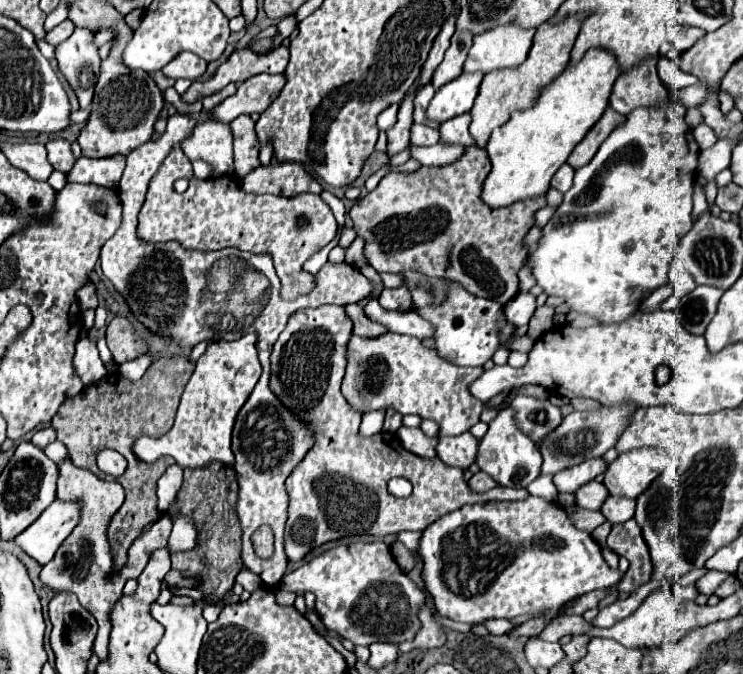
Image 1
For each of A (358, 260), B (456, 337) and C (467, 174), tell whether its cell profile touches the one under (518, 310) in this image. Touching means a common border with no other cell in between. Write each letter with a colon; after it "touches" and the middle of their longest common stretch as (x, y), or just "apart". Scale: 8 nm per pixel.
A: apart
B: touches (504, 312)
C: touches (511, 300)

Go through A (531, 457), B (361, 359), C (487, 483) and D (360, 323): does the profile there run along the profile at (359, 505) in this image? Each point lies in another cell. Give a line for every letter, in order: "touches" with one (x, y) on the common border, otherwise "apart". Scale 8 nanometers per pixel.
A: touches (512, 487)
B: touches (343, 379)
C: touches (479, 491)
D: touches (350, 319)

